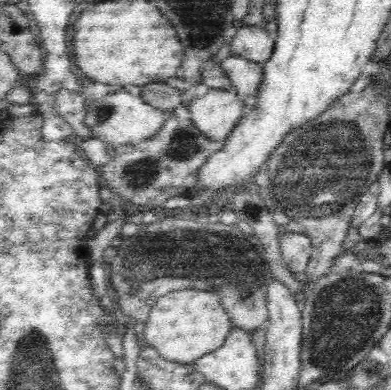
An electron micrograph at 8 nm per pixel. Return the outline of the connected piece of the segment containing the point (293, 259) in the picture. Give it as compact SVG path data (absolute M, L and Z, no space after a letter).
M280 233L279 250L289 272L304 272L312 255L311 241L303 233Z

